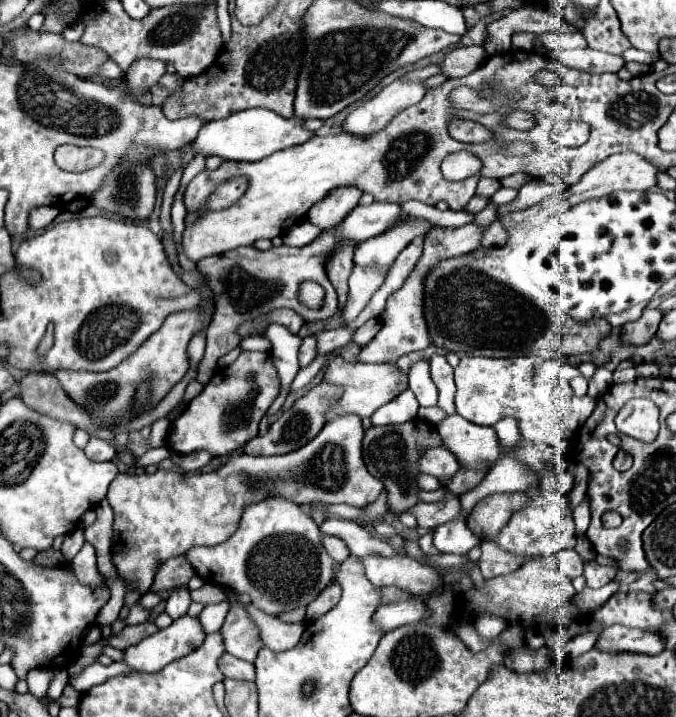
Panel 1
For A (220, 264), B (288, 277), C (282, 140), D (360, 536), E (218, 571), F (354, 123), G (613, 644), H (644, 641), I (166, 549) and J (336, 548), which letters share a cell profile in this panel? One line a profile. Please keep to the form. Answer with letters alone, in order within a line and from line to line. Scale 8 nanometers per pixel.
A B
C
D
E
F
G H
I
J

